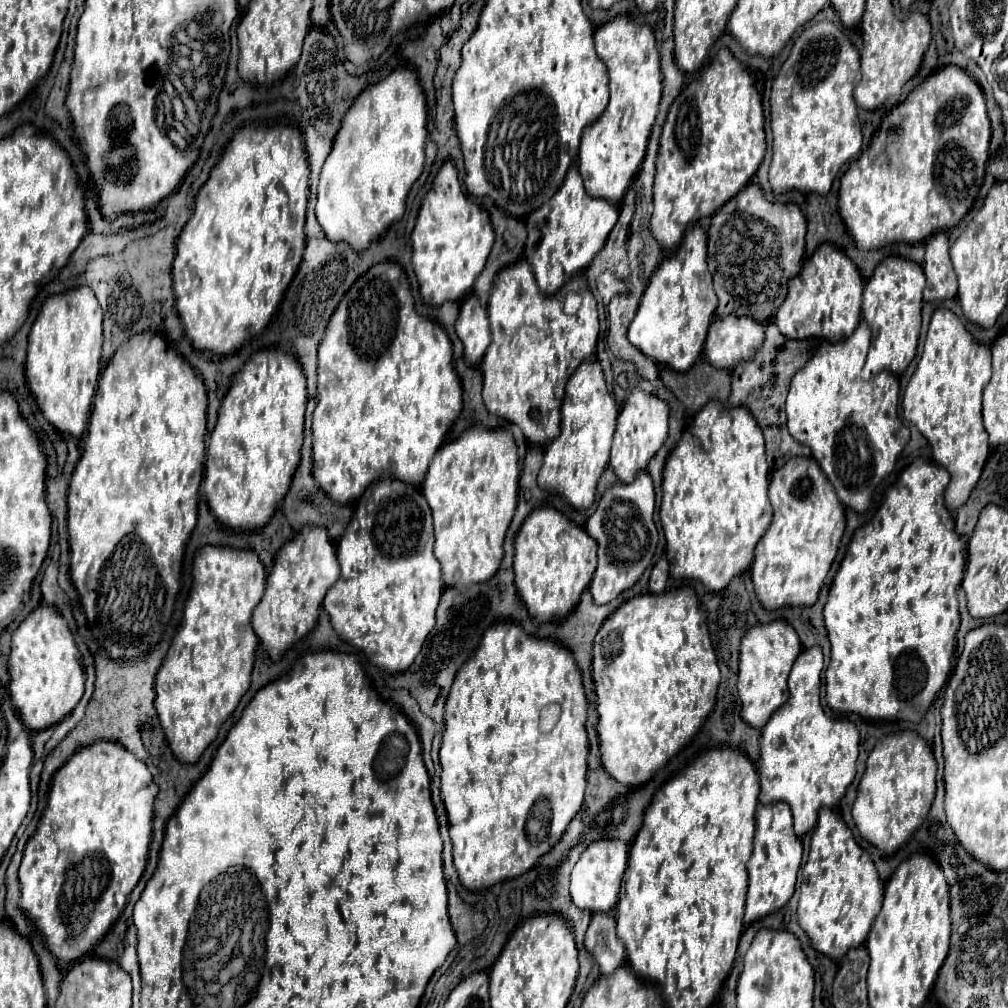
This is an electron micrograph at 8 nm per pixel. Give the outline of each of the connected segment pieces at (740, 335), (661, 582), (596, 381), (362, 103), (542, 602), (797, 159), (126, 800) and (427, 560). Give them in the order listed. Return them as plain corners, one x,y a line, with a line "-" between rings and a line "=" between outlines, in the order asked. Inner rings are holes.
728,314
710,324
704,356
712,366
734,368
740,360
752,358
764,344
764,324
754,318
=
666,554
660,556
660,560
654,564
652,574
650,574
650,592
664,592
666,590
666,580
668,580
670,564
666,560
=
588,360
572,374
564,402
560,434
544,446
544,464
540,470
540,486
564,496
574,508
588,508
596,496
596,482
608,466
612,434
618,416
618,402
606,386
600,362
=
410,66
392,70
384,80
368,86
342,118
334,146
322,166
316,216
330,240
350,242
356,250
364,250
406,210
406,196
424,168
426,146
426,96
=
542,506
526,516
514,540
514,576
522,602
538,622
564,618
568,612
574,610
574,606
580,600
580,592
590,584
592,574
596,570
596,552
598,552
598,542
594,542
594,538
584,528
576,526
570,520
564,520
564,516
554,508
=
822,20
796,38
790,56
782,64
778,76
772,84
770,110
772,110
772,164
770,164
770,184
774,194
786,190
802,190
826,194
842,168
850,158
858,156
862,148
862,124
858,118
858,106
854,102
854,88
860,74
860,52
846,38
846,34
834,26
830,20
=
102,740
74,752
54,774
48,806
38,822
36,834
24,848
18,878
22,884
20,908
42,930
50,952
58,960
74,962
82,958
104,938
124,910
128,894
134,890
146,868
156,794
158,786
146,764
116,742
=
380,478
366,488
350,526
338,540
342,574
328,590
324,608
346,642
360,648
374,666
392,674
414,662
434,628
444,580
432,548
432,514
422,490
396,478

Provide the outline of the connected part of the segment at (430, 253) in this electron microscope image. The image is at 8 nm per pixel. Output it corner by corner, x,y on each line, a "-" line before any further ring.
446,160
442,164
438,176
434,178
430,192
422,200
422,206
420,206
420,212
416,218
416,226
412,230
412,266
418,276
424,302
432,304
432,306
440,306
446,300
466,298
466,294
472,292
474,280
478,278
478,274
482,272
482,268
486,264
492,244
494,244
494,228
492,228
488,212
466,198
466,194
460,188
460,182
458,182
456,166

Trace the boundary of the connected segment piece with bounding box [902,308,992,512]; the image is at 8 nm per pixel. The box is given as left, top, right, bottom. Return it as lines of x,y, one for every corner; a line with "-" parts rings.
938,308
928,326
924,352
904,392
904,418
912,422
932,446
934,460
948,470
950,484
944,492
948,510
958,510
970,496
990,454
988,434
982,424
982,392
990,380
990,348
978,342
952,310

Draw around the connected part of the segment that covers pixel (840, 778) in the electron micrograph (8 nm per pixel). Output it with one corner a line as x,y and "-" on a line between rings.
820,646
804,648
798,654
788,678
790,698
770,716
760,738
760,802
786,802
792,808
794,832
798,836
806,834
816,824
822,806
838,806
856,776
860,736
850,720
832,720
824,714
818,698
822,666

